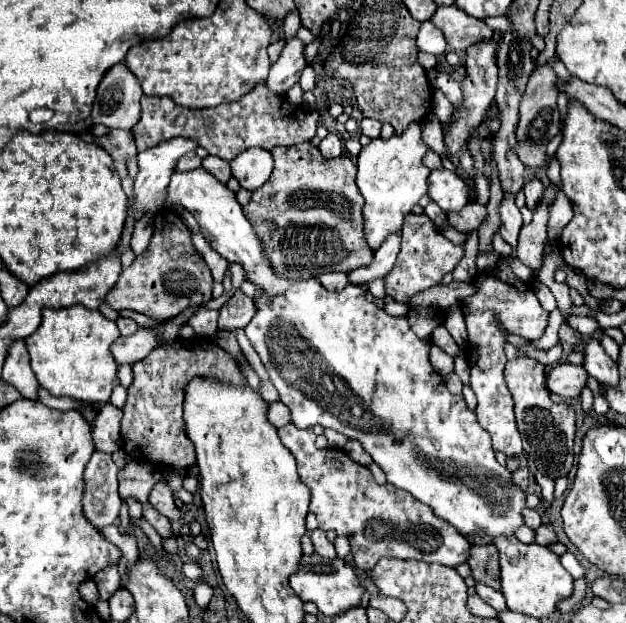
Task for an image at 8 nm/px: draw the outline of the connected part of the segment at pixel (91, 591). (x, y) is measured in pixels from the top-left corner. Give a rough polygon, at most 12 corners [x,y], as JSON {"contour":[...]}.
{"contour":[[91,579],[79,585],[79,593],[89,605],[99,599],[97,585]]}

